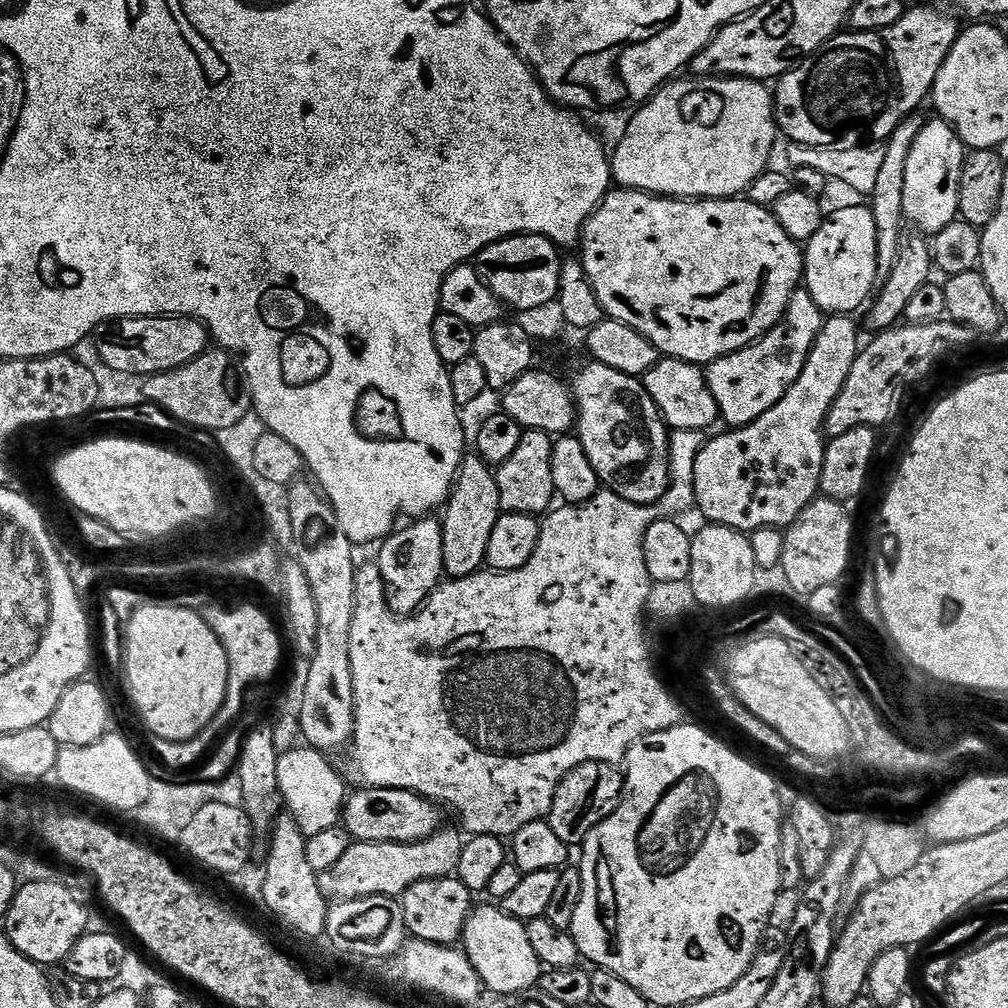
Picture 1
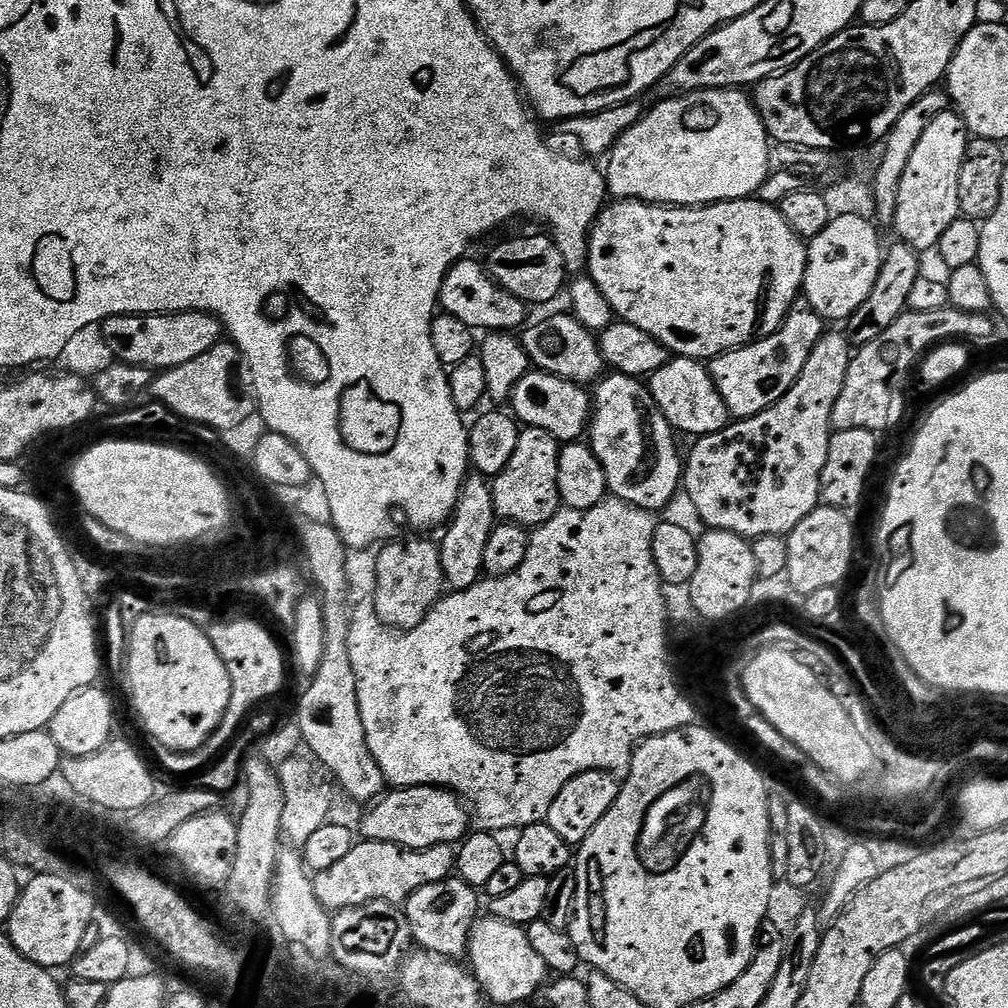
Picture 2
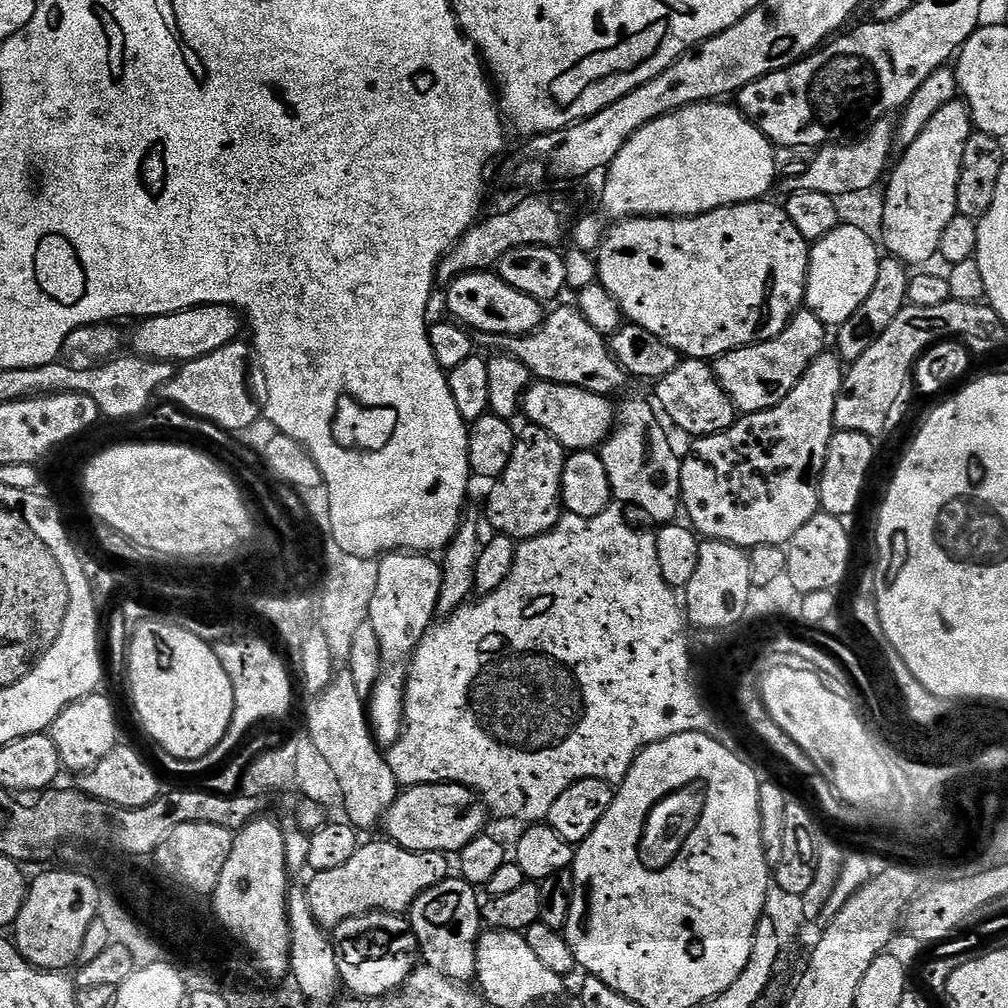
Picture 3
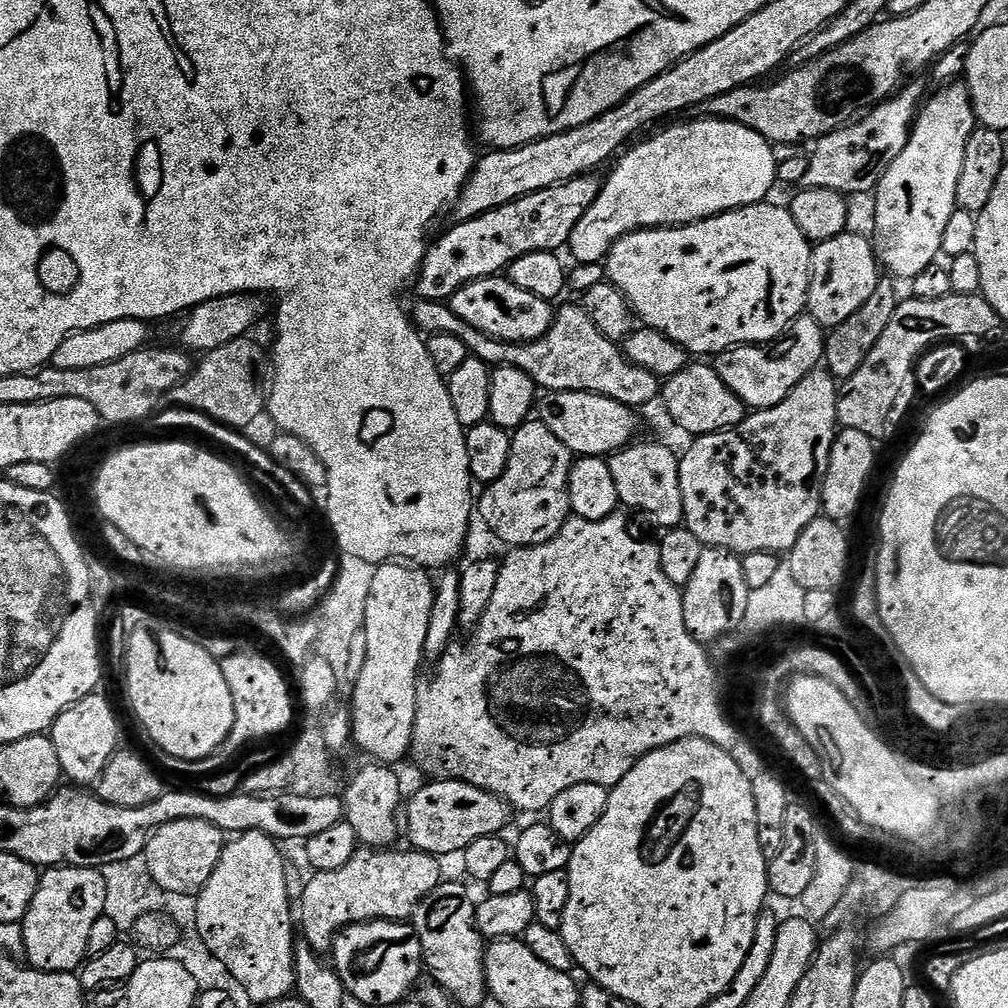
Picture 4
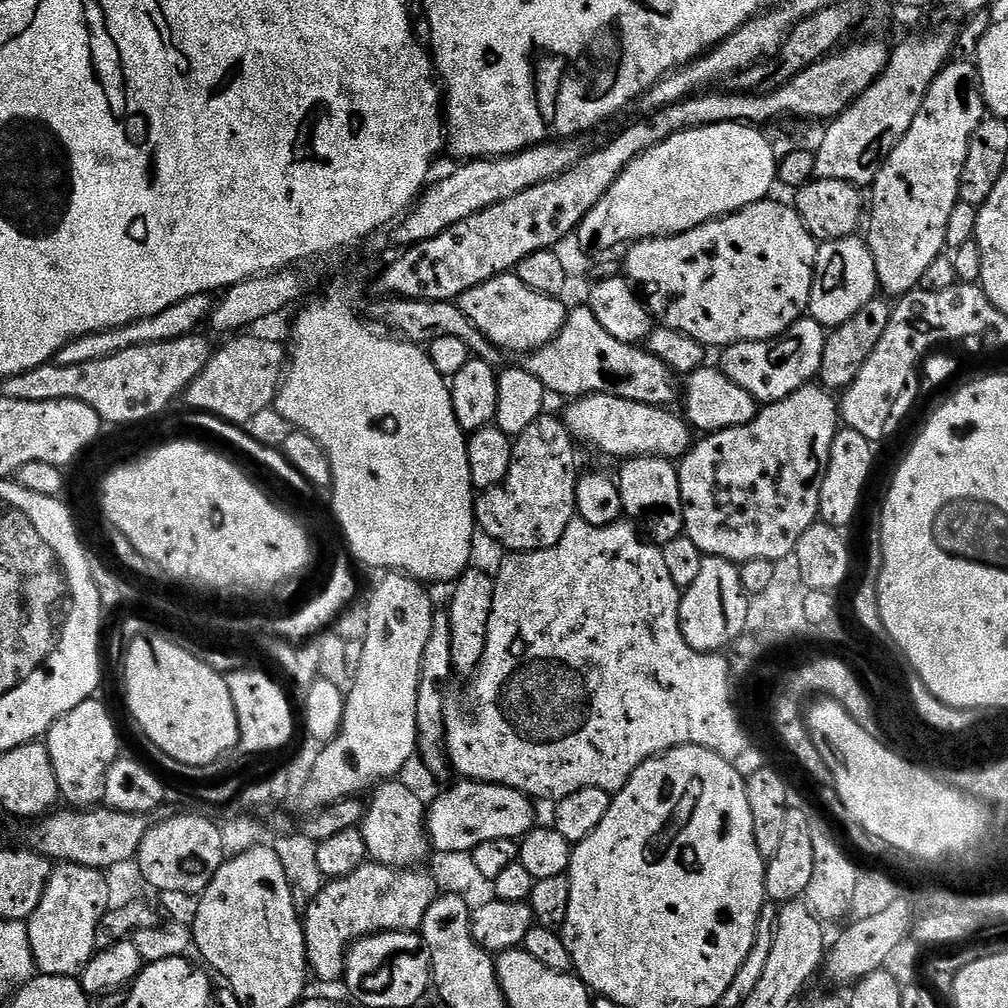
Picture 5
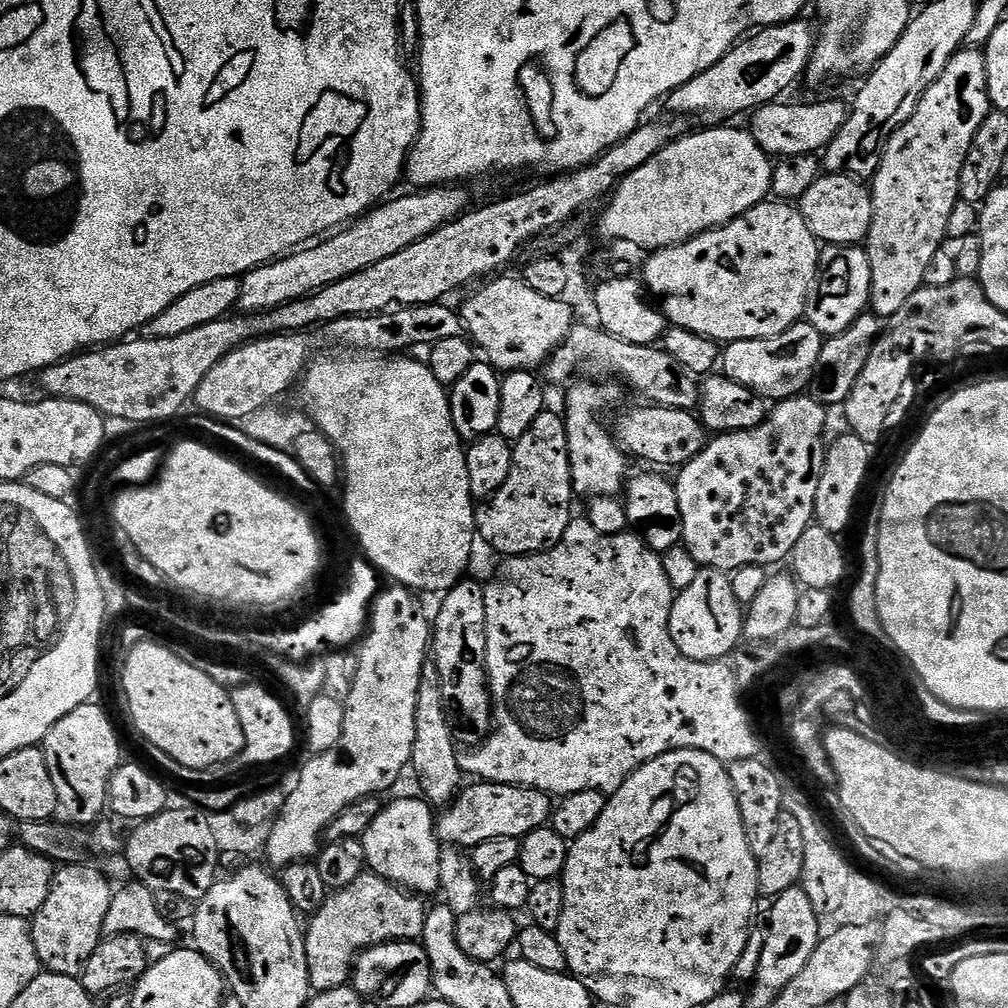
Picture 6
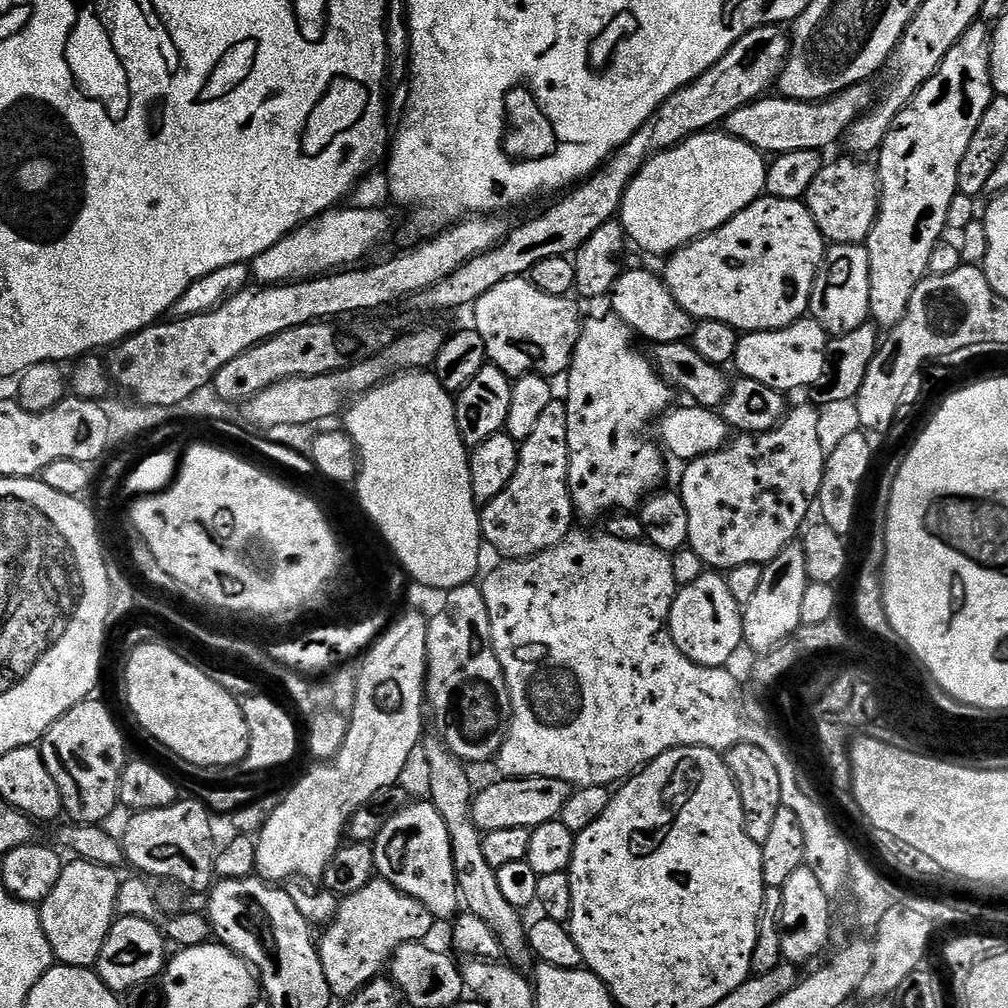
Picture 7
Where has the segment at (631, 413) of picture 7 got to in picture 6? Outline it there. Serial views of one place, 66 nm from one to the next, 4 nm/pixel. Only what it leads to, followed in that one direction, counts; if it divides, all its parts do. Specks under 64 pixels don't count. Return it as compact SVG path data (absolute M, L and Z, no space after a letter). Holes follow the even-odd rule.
M584 378L573 383L567 389L568 412L564 416L564 425L568 427L568 453L572 467L572 490L577 497L616 496L625 487L629 479L629 457L616 443L613 433L604 429L600 415L615 402L622 391L616 382L593 382Z

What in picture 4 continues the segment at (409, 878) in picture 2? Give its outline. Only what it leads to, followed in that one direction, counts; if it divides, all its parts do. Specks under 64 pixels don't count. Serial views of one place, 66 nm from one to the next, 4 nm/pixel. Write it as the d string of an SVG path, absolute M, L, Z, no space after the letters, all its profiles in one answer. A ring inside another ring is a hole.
M362 846L342 870L317 872L303 885L300 904L298 900L298 928L303 941L315 952L331 953L336 937L352 924L369 924L371 920L411 921L422 898L441 884L441 861L437 857L415 850L392 851L396 850Z

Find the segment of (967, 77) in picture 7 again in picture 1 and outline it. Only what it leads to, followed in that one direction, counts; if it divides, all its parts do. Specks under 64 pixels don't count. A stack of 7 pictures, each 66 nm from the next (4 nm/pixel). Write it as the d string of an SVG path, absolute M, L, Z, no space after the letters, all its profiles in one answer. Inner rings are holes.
M932 118L914 138L910 158L906 158L906 186L902 190L904 219L915 231L935 234L946 230L960 214L958 190L966 149L956 131L944 120Z

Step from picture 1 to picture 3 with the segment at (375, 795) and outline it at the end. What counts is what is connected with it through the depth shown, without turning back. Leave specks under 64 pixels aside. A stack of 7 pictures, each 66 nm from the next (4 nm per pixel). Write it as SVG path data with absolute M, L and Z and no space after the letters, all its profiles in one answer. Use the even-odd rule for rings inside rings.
M414 784L405 787L390 806L387 816L383 817L387 839L411 852L442 852L458 854L474 838L485 831L484 823L490 820L490 813L484 807L484 801L471 788L461 784Z

